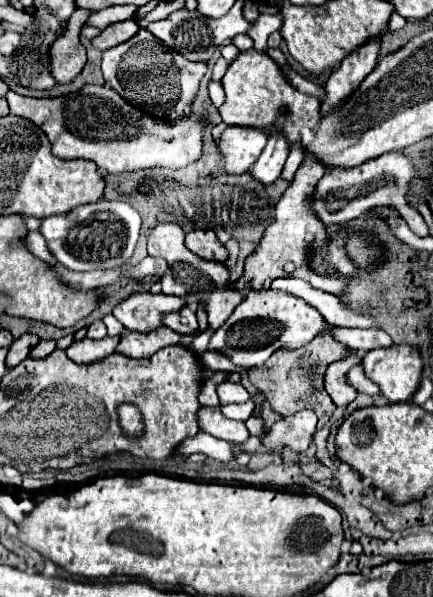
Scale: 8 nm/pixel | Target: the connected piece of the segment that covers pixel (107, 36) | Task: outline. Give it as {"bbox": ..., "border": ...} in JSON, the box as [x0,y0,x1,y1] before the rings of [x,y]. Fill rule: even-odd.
{"bbox":[93,20,139,50],"border":[[[123,20],[123,22],[117,22],[117,24],[111,24],[107,26],[97,38],[93,38],[93,46],[99,48],[99,50],[109,50],[117,44],[123,44],[127,42],[129,38],[133,38],[135,34],[139,32],[139,26],[133,22],[133,20]]]}

